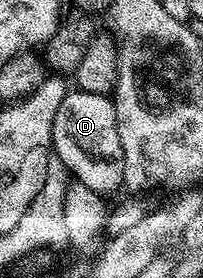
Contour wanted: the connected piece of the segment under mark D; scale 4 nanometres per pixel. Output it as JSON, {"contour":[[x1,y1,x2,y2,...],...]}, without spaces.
{"contour":[[79,89,67,92,53,122,51,146,63,168,88,189,107,193,123,186,123,150,116,125,115,105,108,95,90,94]]}

